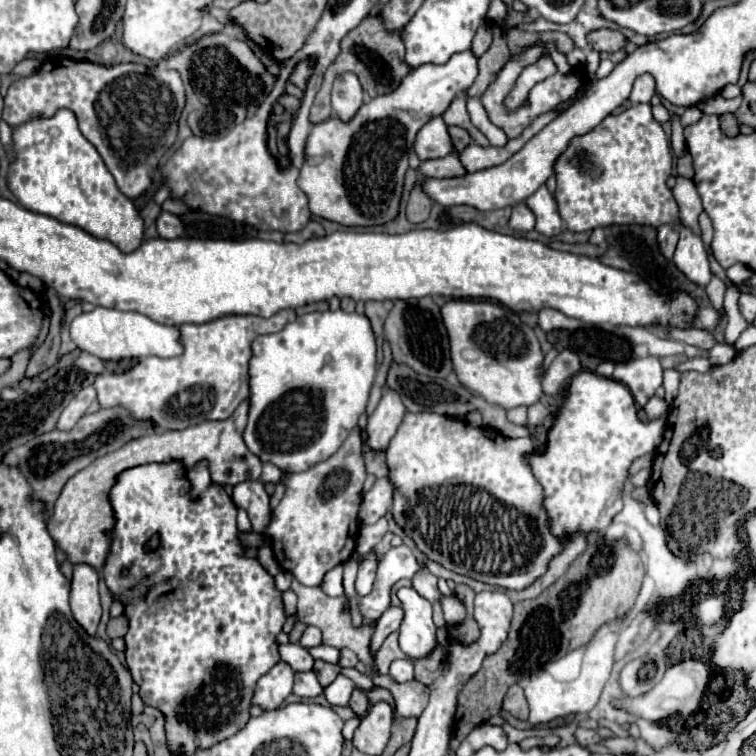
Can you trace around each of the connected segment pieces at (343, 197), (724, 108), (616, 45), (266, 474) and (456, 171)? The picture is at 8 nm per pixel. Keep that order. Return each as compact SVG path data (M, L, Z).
M465 50L457 56L451 56L447 64L425 64L417 70L411 70L405 80L401 80L401 84L393 92L389 92L389 96L375 96L371 100L365 100L353 120L343 122L337 116L329 116L329 120L313 124L305 142L305 162L297 178L299 188L309 198L309 210L315 216L339 222L343 226L375 226L393 220L399 212L403 178L409 168L407 158L413 150L415 134L433 116L441 116L451 100L459 92L467 90L475 78L477 58L471 50Z
M718 94L711 99L698 103L696 106L704 114L715 114L719 116L724 113L735 113L737 108L741 105L741 102L742 96L734 99L725 99Z
M599 28L587 34L587 42L591 44L593 50L597 52L617 52L625 46L625 36L617 30L609 30L609 28Z
M265 462L265 464L263 464L261 482L273 482L273 484L277 484L277 482L281 480L281 476L283 476L281 468L277 468L277 466L275 466L275 464L271 464L271 462Z
M449 154L445 158L437 158L437 160L423 160L419 164L417 172L427 178L453 178L453 176L463 176L465 168L459 162L457 154Z

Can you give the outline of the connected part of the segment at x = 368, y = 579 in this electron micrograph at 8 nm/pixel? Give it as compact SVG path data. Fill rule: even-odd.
M369 552L369 554L361 556L359 574L357 574L357 580L355 580L355 590L357 590L359 596L365 596L365 594L371 592L373 582L375 582L375 570L377 570L377 564L379 564L377 554Z

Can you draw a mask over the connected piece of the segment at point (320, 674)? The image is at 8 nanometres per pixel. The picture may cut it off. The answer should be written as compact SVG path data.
M315 660L313 672L317 674L319 684L325 688L325 686L329 686L329 684L339 676L341 668L339 668L337 664L329 664L329 662L323 662L323 660Z

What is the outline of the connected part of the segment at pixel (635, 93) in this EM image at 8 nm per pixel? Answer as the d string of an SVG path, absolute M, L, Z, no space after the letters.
M641 74L635 82L633 82L633 90L631 90L631 104L639 104L639 102L649 102L651 96L655 94L655 80L651 74Z

